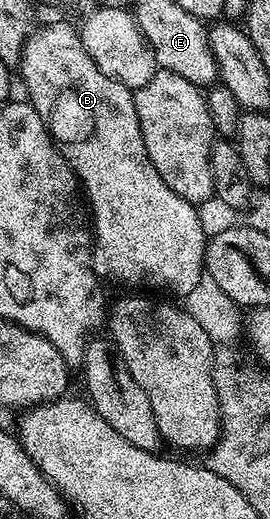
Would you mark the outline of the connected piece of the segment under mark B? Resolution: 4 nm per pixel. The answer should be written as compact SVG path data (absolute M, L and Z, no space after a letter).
M67 25L36 28L23 46L17 68L23 76L30 105L38 111L52 138L61 146L63 158L70 161L85 194L89 221L93 226L91 269L96 278L104 282L120 281L123 285L168 289L179 295L193 291L205 275L208 238L201 227L198 208L173 192L153 167L145 151L134 92L102 73L85 51L82 36Z

